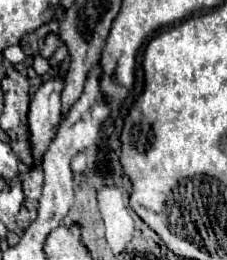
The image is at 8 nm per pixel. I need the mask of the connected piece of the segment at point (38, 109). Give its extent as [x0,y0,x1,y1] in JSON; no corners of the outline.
[29,75,65,159]

